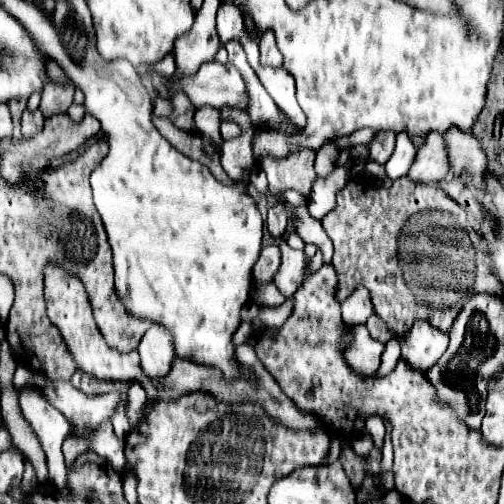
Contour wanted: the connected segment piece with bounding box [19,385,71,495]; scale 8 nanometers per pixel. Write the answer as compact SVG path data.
M25 385L25 389L19 389L19 407L23 417L29 421L29 425L33 427L45 455L47 455L47 465L49 465L49 483L55 485L63 495L71 495L69 487L67 487L67 469L63 463L63 453L61 453L61 445L63 439L69 435L69 421L65 419L63 413L59 413L53 405L49 405L49 401L45 399L45 395L41 393L41 389L33 389L33 385Z

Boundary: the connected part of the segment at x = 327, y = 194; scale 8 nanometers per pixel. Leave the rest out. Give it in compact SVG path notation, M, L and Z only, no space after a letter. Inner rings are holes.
M350 158L333 175L329 175L327 179L319 177L317 183L313 183L313 191L308 198L307 206L311 215L317 220L321 220L325 213L336 207L336 194L343 185L346 185L349 178L345 178L345 173L349 173L354 165L355 162Z

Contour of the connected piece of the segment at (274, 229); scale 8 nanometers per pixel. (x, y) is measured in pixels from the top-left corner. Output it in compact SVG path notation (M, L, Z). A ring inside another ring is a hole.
M277 203L275 207L269 209L269 215L267 215L267 229L273 237L279 237L285 233L285 227L287 227L287 215L285 215L285 207L281 203Z

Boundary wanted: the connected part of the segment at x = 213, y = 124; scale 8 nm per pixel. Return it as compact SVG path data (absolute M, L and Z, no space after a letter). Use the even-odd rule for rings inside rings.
M199 107L195 111L195 125L197 125L197 133L203 141L207 143L215 143L217 147L223 143L223 137L219 133L219 111L217 109L209 109L209 107Z

